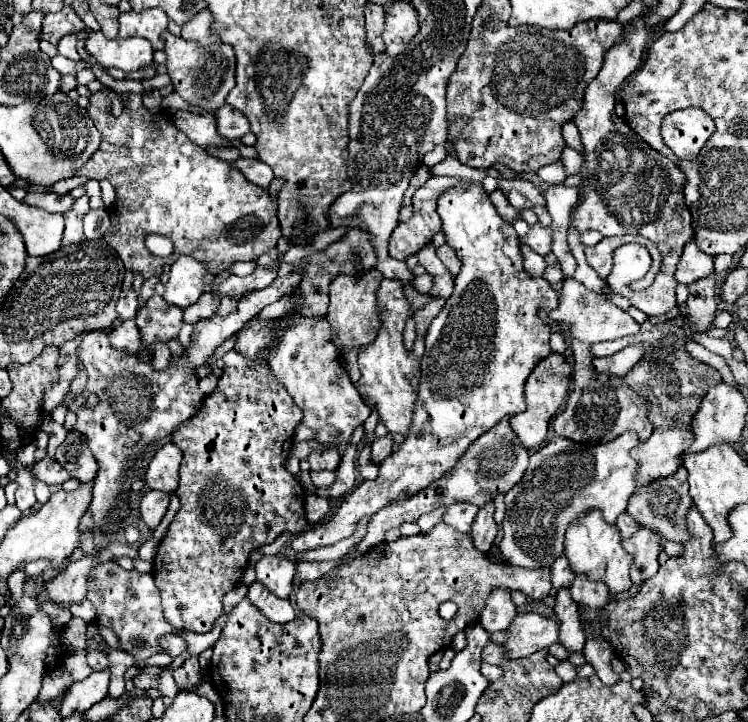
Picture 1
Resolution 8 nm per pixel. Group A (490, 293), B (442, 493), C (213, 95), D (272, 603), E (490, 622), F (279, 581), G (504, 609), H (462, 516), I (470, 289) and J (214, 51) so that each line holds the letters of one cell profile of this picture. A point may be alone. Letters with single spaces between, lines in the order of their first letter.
A I
B
C J
D
E G
F
H

